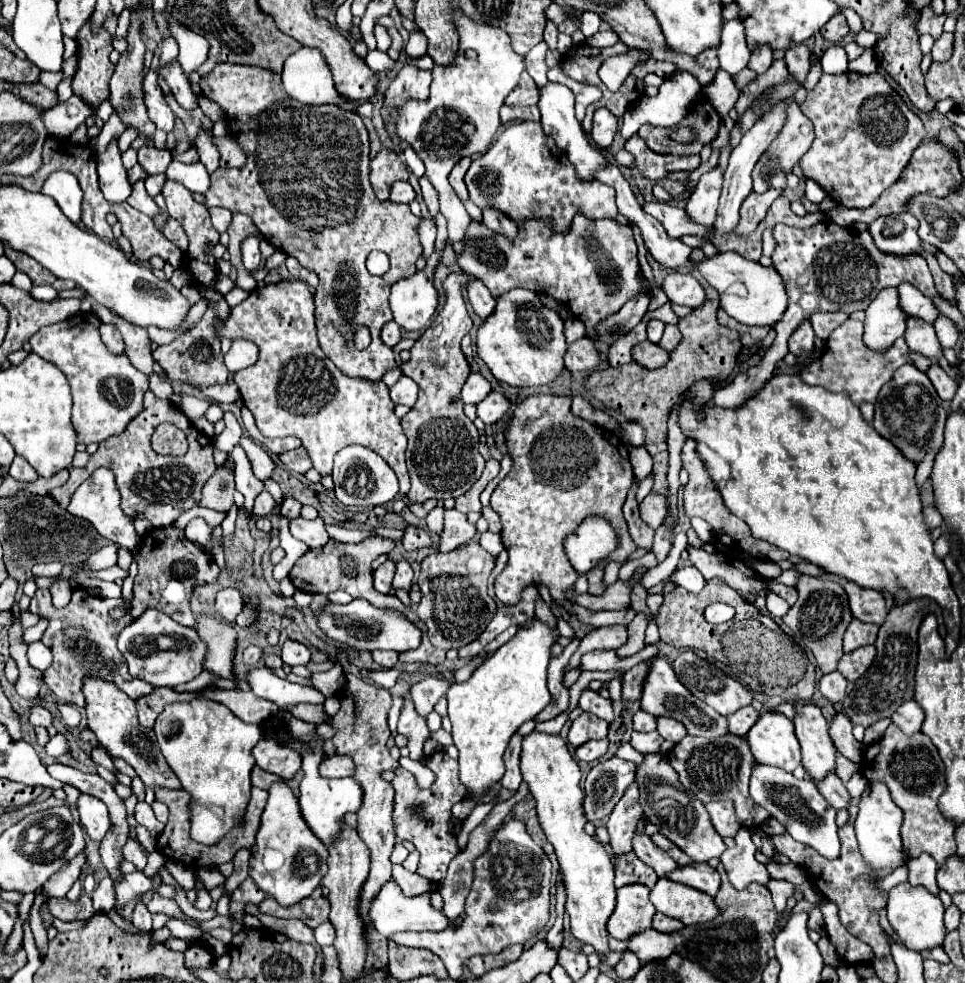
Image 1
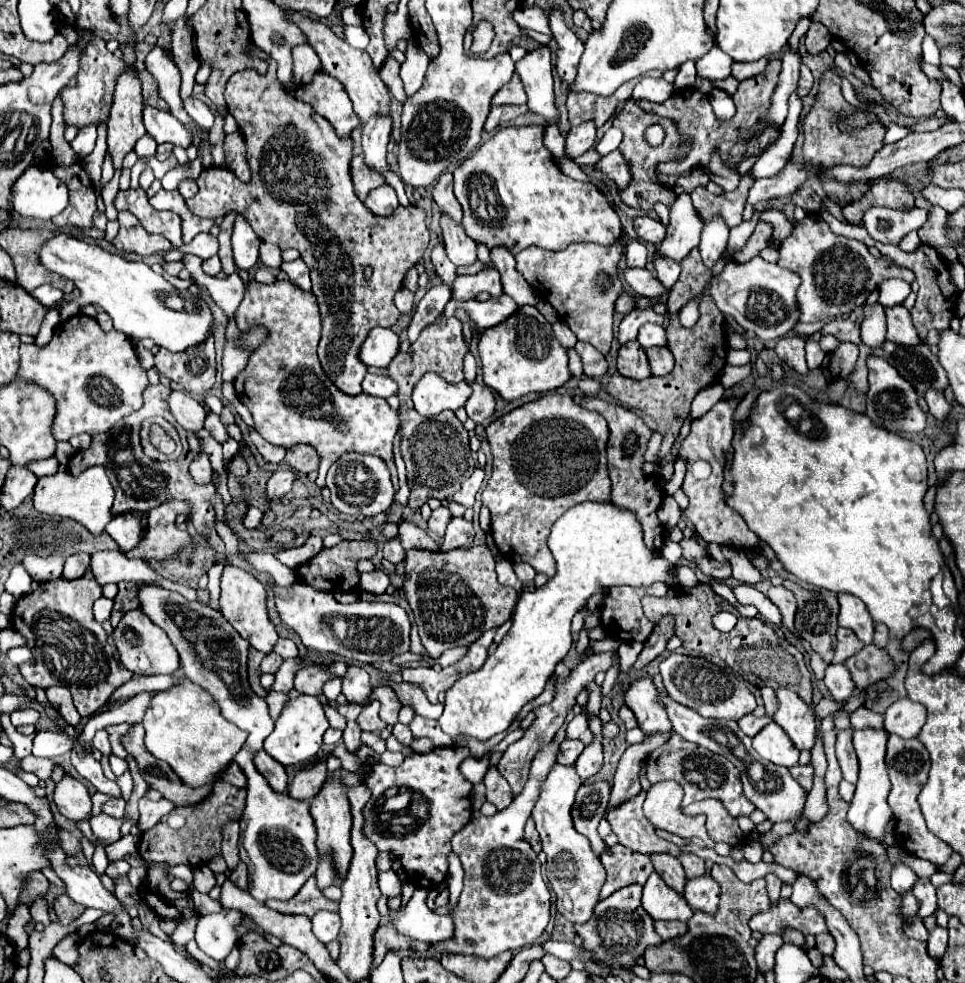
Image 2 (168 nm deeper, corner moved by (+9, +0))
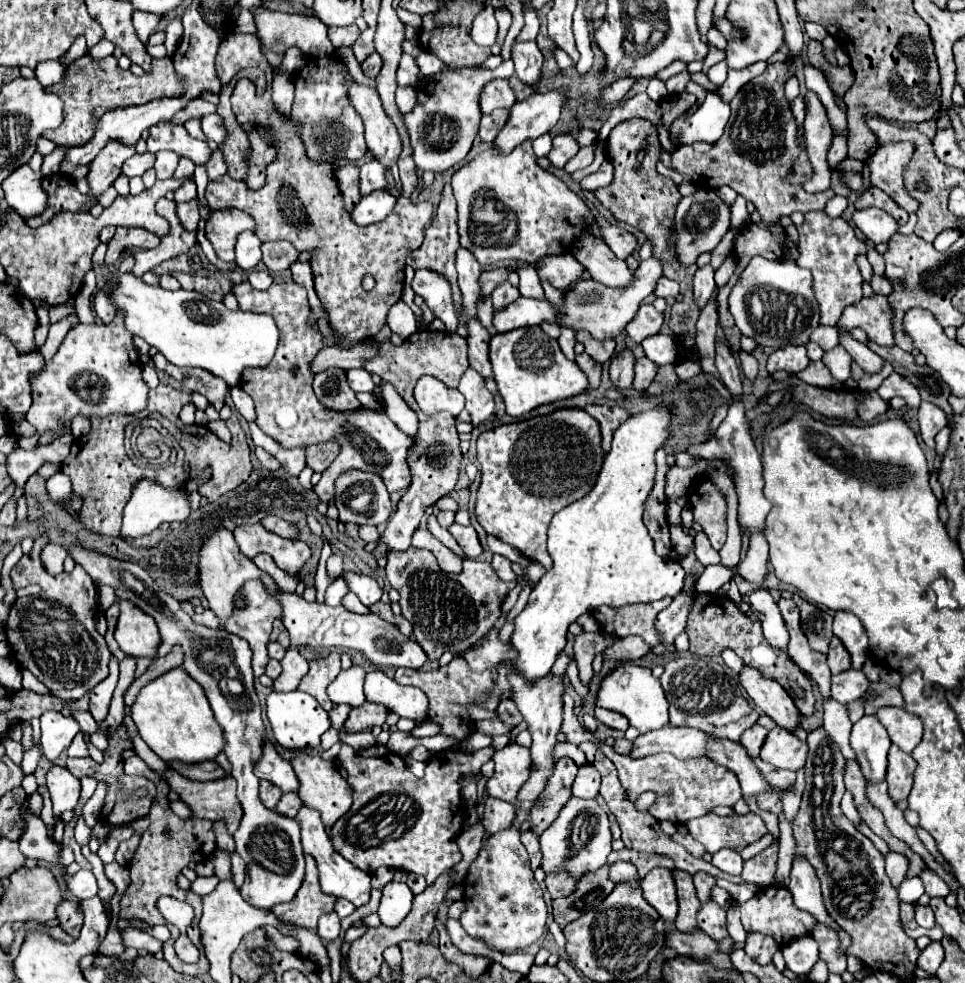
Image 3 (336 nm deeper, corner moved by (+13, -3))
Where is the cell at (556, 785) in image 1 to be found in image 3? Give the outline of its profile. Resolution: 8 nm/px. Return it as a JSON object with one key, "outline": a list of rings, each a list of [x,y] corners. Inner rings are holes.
{"outline":[[[560,870],[560,872],[548,872],[544,884],[552,899],[566,898],[568,894],[572,894],[576,890],[578,880],[568,870]]]}

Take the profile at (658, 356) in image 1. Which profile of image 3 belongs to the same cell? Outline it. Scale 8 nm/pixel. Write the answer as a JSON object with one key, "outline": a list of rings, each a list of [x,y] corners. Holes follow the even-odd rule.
{"outline":[[[630,348],[622,350],[620,354],[616,354],[612,358],[612,364],[610,364],[610,380],[616,388],[624,390],[624,388],[630,388],[632,386],[632,380],[634,380],[634,364],[636,364],[636,358],[632,354]]]}

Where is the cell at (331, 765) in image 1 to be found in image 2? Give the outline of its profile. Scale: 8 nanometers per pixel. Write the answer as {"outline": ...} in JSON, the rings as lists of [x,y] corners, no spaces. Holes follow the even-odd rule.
{"outline":[[[322,757],[314,767],[298,771],[288,785],[288,795],[298,801],[312,801],[326,781],[326,757]]]}

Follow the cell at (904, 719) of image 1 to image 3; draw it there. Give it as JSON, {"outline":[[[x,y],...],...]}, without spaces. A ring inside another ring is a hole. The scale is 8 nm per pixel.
{"outline":[[[884,706],[876,712],[876,718],[888,730],[890,740],[904,752],[912,752],[922,738],[922,720],[906,708]]]}

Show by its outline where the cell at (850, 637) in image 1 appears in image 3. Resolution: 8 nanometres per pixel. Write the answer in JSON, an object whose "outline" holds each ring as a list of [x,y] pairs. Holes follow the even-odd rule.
{"outline":[[[836,636],[830,640],[828,666],[830,666],[830,672],[832,672],[832,674],[838,674],[838,672],[844,672],[844,670],[850,670],[850,668],[852,668],[850,654],[848,654],[848,650],[844,648],[844,644],[840,642],[840,638],[836,638]]]}

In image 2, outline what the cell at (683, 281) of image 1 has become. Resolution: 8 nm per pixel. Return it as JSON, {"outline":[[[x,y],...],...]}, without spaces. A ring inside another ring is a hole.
{"outline":[[[624,267],[622,271],[624,283],[630,285],[630,289],[644,297],[664,297],[668,291],[662,287],[662,283],[646,269],[646,267]]]}

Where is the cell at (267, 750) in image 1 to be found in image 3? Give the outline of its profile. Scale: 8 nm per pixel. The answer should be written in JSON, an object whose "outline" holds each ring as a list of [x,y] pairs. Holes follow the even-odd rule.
{"outline":[[[262,780],[262,782],[260,782],[260,800],[264,802],[264,806],[276,808],[280,796],[282,796],[282,790],[280,790],[276,784],[272,784],[272,782],[268,782],[268,780]]]}

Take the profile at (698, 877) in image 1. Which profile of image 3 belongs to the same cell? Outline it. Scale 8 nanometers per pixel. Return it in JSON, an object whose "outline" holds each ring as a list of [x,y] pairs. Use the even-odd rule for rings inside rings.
{"outline":[[[714,900],[700,904],[696,920],[698,920],[700,930],[706,932],[710,938],[720,940],[720,938],[728,936],[728,932],[726,932],[726,910],[722,910]]]}

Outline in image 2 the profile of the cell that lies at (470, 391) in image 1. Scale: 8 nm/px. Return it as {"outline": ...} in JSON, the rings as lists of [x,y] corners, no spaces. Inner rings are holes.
{"outline":[[[426,373],[416,383],[414,393],[412,393],[412,401],[414,401],[414,407],[420,415],[432,417],[432,415],[438,415],[440,411],[446,411],[446,409],[456,411],[456,409],[464,407],[470,393],[472,393],[472,389],[468,387],[466,381],[450,385],[440,375]]]}

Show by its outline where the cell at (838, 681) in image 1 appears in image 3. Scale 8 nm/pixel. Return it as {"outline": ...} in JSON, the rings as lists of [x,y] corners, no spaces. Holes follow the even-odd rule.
{"outline":[[[850,668],[850,670],[844,670],[844,672],[832,676],[830,694],[832,694],[834,700],[838,700],[842,704],[850,704],[850,702],[858,700],[866,692],[868,684],[870,682],[868,682],[868,678],[864,676],[862,670]]]}

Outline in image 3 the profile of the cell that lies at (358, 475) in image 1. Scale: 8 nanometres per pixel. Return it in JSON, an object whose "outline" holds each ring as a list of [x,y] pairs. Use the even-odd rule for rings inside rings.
{"outline":[[[348,470],[340,474],[334,482],[334,502],[340,512],[340,522],[354,522],[354,524],[384,524],[392,514],[392,502],[390,494],[384,486],[384,480],[376,472],[364,472],[364,470]]]}

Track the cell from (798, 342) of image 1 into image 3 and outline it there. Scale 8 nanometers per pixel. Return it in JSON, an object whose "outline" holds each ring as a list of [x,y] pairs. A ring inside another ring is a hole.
{"outline":[[[784,346],[784,348],[778,348],[776,352],[770,354],[768,358],[768,372],[774,372],[774,370],[786,370],[786,372],[800,372],[808,366],[808,356],[806,356],[806,348],[804,346]]]}

